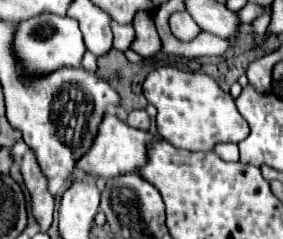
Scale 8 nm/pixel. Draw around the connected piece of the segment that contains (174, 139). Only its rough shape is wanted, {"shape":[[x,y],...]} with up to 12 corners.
{"shape":[[158,65],[142,91],[180,149],[240,143],[250,127],[206,73]]}

